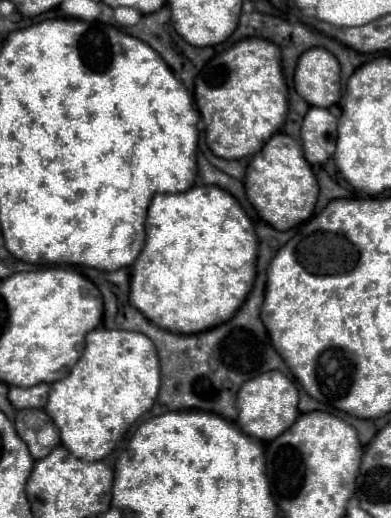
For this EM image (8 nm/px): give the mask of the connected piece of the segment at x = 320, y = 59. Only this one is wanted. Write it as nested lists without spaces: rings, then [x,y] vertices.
[[[324,48],[306,50],[296,66],[296,92],[310,104],[330,108],[340,98],[340,64]]]

